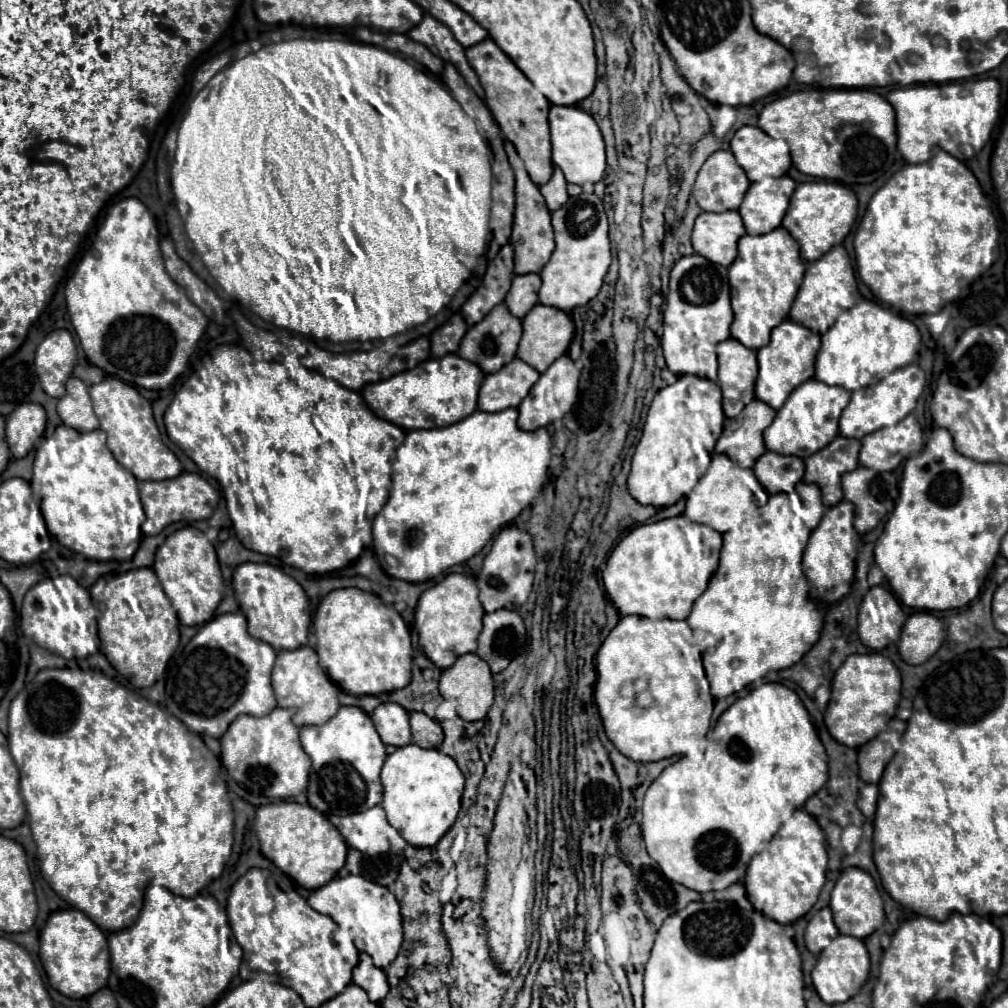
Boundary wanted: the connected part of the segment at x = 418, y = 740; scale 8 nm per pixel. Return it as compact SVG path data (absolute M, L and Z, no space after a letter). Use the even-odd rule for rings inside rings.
M410 713L410 727L412 727L412 743L416 743L418 747L438 749L444 741L440 723L424 713Z

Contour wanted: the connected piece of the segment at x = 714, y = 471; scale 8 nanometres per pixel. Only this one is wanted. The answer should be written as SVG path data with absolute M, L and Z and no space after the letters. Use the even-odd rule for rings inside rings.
M712 455L712 463L706 471L706 475L698 481L698 485L692 489L692 493L686 499L686 509L684 515L694 521L694 523L702 523L708 525L720 533L726 533L728 529L732 529L734 525L740 525L744 519L746 509L754 507L752 503L754 493L762 493L764 495L764 503L766 503L766 491L762 489L762 485L756 481L752 469L738 467L734 465L728 457L722 455ZM738 471L738 475L736 475ZM740 477L740 479L738 479ZM746 483L746 485L744 485Z

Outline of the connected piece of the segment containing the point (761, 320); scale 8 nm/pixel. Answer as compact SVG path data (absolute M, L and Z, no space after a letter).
M778 227L766 235L744 235L738 241L738 257L728 267L728 283L734 305L730 335L754 351L766 345L772 329L788 317L802 277L804 261L800 259L798 243L790 237L790 233L786 233L786 229Z

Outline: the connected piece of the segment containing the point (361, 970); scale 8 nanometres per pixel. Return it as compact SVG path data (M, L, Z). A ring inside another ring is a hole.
M360 953L360 963L354 967L352 981L358 987L362 987L368 993L370 1001L374 1001L374 1003L382 1001L390 989L384 971L378 969L366 953Z

